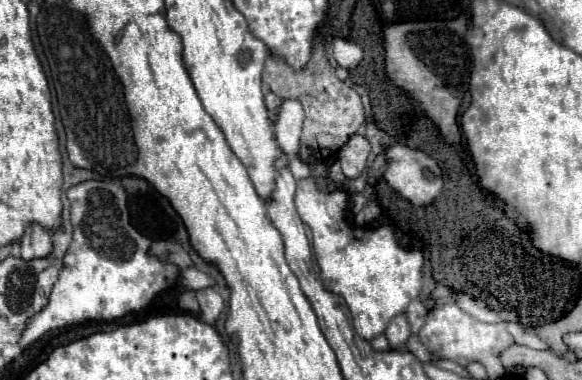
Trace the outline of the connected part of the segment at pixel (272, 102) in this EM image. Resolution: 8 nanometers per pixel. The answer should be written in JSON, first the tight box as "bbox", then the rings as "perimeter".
{"bbox":[265,89,285,123],"perimeter":[[[265,89],[265,105],[267,105],[267,111],[269,111],[271,123],[277,121],[277,113],[279,113],[279,107],[281,107],[283,101],[285,101],[283,97],[279,97],[279,95],[275,95],[275,93],[271,93],[271,91]]]}

